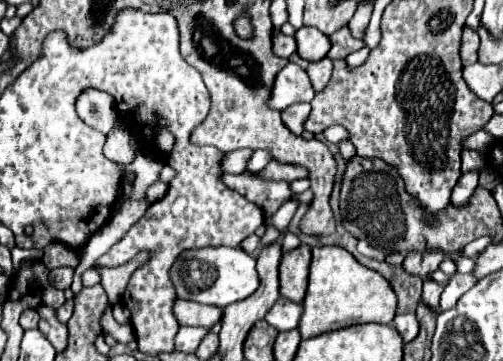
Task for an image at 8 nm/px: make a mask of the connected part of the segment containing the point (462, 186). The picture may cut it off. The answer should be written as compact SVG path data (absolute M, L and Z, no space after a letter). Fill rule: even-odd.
M476 172L462 174L458 184L452 190L452 204L454 206L466 206L470 202L470 196L474 194L476 186L478 186L478 174Z

